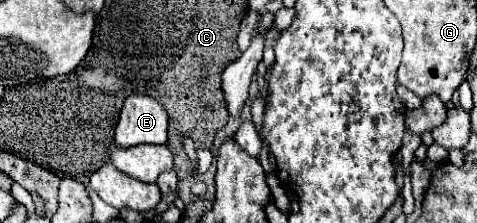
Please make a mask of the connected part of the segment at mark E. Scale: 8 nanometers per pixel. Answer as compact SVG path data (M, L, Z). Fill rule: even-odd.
M129 95L123 103L117 127L115 127L115 143L119 147L137 147L143 143L149 145L163 145L167 143L167 111L149 97L143 95Z

